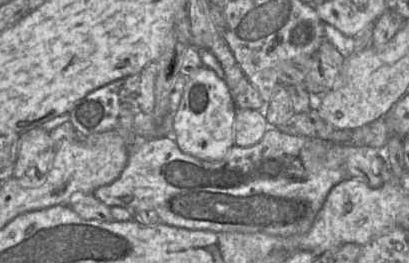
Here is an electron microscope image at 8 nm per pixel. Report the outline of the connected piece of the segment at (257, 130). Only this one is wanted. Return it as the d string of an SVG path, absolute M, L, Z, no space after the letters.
M237 109L234 124L234 145L251 147L261 141L269 128L264 111Z

